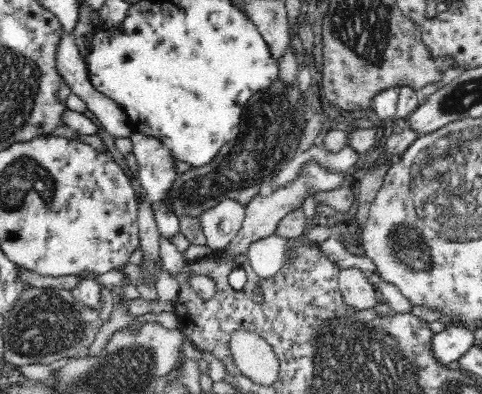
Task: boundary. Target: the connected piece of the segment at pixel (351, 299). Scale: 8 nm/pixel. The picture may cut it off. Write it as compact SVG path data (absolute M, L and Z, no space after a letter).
M342 268L339 271L339 290L347 304L356 310L374 307L376 288L360 268Z

